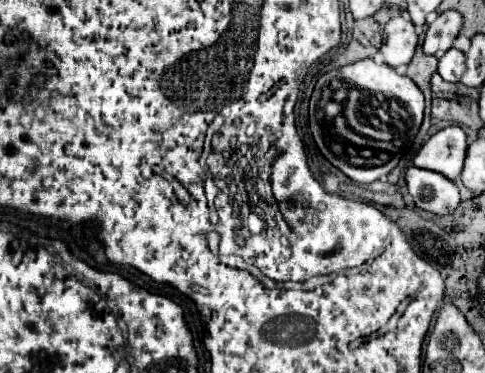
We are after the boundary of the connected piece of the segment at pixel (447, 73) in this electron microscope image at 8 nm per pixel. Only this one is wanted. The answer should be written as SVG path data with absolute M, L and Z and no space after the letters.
M450 48L440 60L438 60L438 74L446 80L446 82L458 82L462 72L464 72L464 60L466 56L456 50L456 48Z

